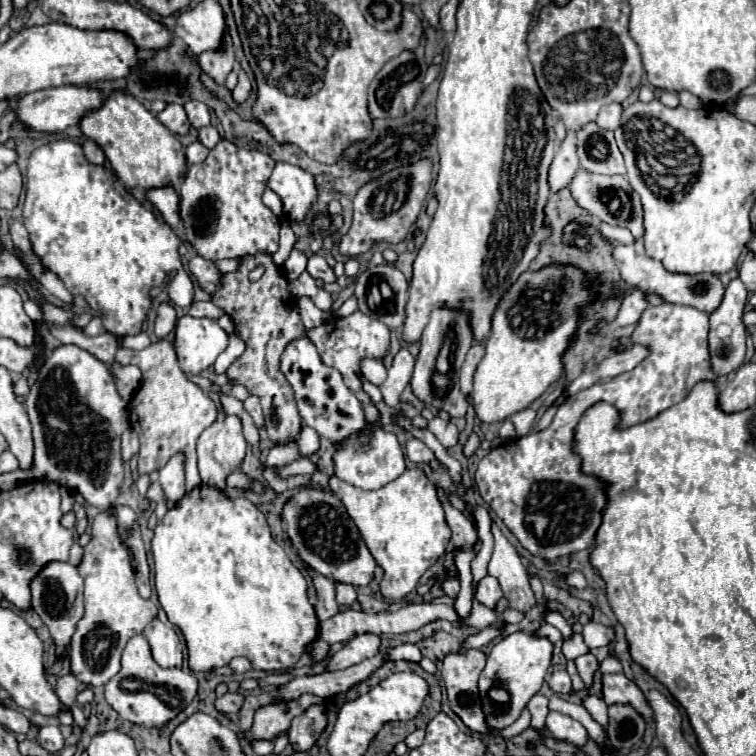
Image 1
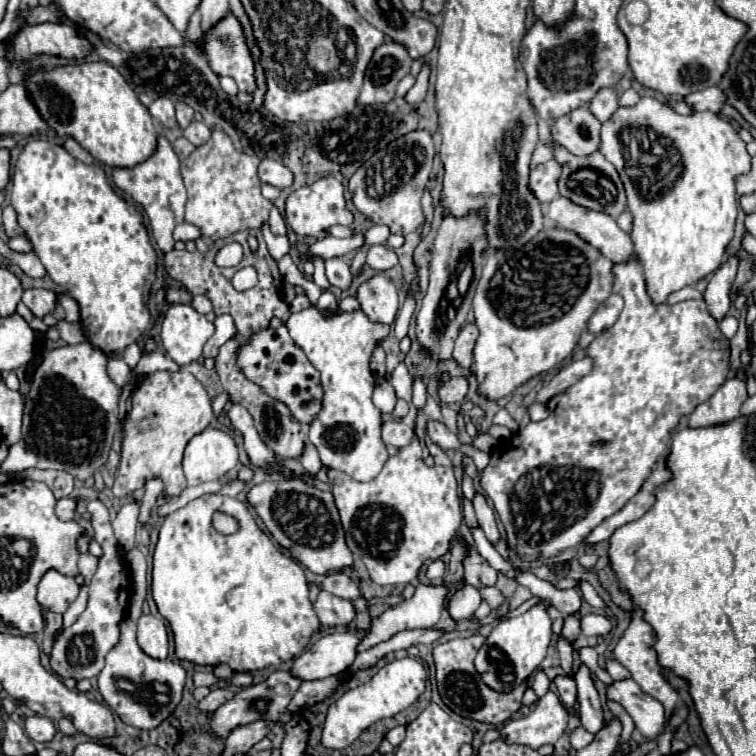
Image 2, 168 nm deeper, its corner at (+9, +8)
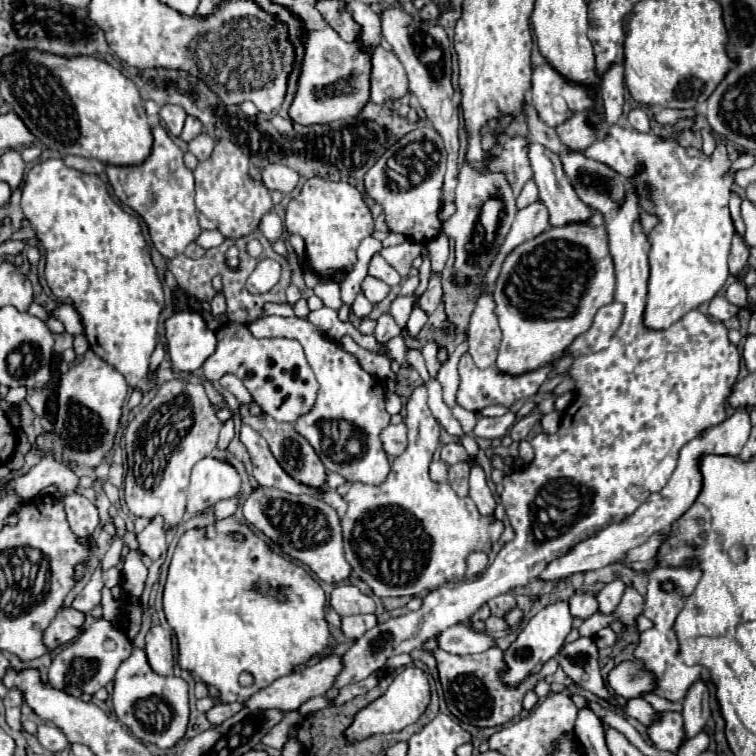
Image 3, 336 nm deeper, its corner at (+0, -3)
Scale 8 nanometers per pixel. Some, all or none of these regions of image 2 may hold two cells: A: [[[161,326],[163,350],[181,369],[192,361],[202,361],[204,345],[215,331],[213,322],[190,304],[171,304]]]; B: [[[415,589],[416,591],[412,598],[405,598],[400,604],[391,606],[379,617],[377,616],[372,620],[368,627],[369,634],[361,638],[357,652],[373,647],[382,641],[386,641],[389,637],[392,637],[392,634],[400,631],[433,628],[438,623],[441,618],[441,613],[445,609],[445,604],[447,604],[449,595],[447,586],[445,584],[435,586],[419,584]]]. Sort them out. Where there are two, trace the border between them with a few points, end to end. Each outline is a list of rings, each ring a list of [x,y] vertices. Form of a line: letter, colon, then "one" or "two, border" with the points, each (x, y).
A: one
B: one

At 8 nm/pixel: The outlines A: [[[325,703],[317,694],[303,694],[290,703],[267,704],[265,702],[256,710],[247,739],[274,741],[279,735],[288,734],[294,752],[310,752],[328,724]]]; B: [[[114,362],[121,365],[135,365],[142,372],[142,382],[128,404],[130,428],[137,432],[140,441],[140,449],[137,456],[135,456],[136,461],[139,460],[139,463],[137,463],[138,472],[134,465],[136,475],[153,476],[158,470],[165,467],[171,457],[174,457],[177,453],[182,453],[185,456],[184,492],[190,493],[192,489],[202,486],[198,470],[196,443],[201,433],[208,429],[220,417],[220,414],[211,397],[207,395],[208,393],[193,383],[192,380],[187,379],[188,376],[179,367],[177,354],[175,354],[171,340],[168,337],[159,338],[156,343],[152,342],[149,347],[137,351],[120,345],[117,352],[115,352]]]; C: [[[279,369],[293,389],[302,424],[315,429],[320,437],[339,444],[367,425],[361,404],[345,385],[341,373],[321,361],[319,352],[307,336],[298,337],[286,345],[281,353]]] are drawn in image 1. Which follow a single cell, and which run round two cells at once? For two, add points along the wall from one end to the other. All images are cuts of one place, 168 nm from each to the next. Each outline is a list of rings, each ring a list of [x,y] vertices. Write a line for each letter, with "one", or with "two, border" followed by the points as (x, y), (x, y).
A: two, border (324, 704), (311, 704), (297, 715), (290, 722), (287, 729), (288, 733)
B: one
C: one

